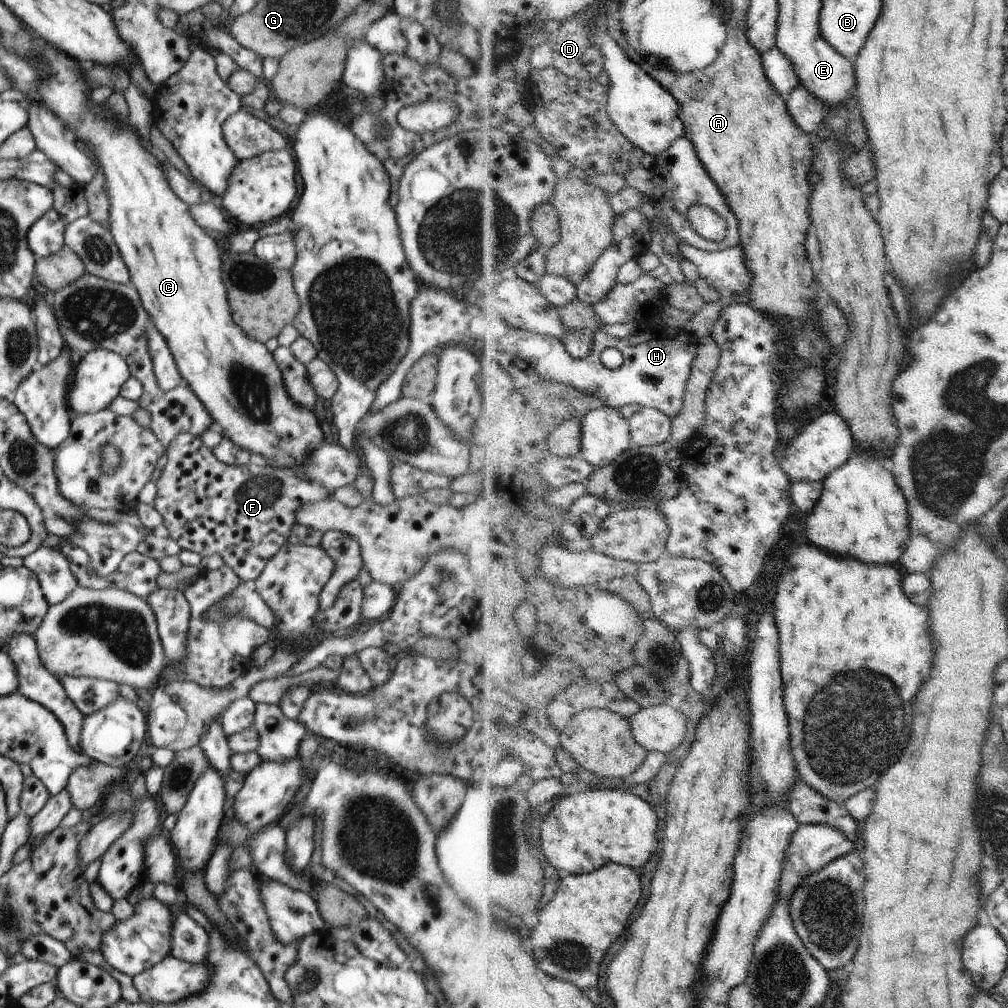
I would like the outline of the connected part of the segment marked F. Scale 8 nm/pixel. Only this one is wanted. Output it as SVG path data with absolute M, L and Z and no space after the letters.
M189 433L178 434L167 450L168 462L157 480L158 496L154 509L162 516L163 526L182 550L187 549L200 557L219 554L240 580L256 581L266 564L288 542L293 527L297 524L297 513L305 505L331 499L330 490L322 484L294 476L292 470L257 466L256 464L226 465L214 457L200 437Z

